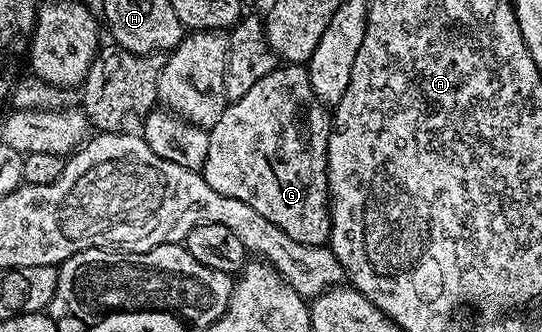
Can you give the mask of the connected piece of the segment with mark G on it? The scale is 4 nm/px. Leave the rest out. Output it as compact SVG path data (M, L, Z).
M282 63L271 74L259 78L243 98L226 103L223 118L208 129L209 145L203 175L211 190L247 202L267 222L275 222L283 234L295 242L324 245L329 238L329 170L327 146L331 116L326 105L312 90L309 69L305 64Z

